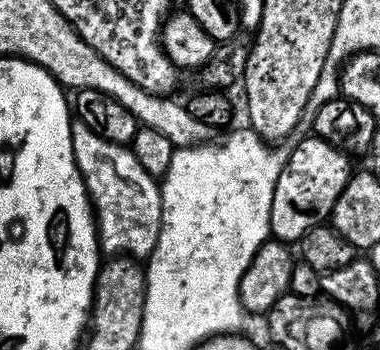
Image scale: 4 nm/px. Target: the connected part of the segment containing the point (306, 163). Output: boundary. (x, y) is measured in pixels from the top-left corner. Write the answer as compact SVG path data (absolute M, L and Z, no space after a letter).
M308 134L296 149L288 152L288 163L280 173L276 191L282 200L296 208L302 207L305 200L308 203L308 212L314 219L327 221L331 217L334 202L338 202L349 176L354 171L353 165L348 165L347 158L349 159L335 143L315 134Z

